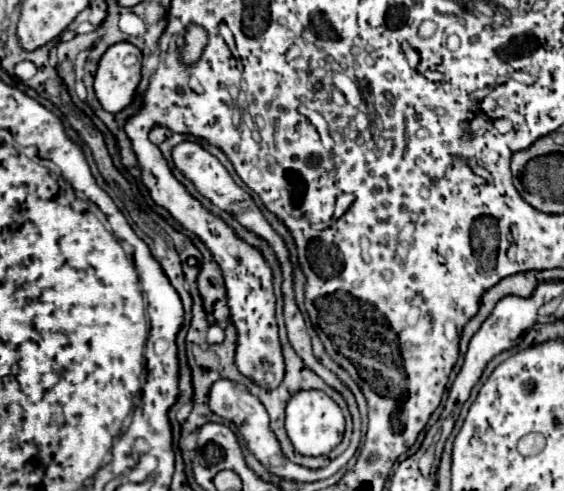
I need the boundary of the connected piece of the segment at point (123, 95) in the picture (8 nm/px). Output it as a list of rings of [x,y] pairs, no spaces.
[[[132,43],[112,45],[98,63],[94,91],[102,107],[110,113],[126,109],[142,79],[142,51]]]

